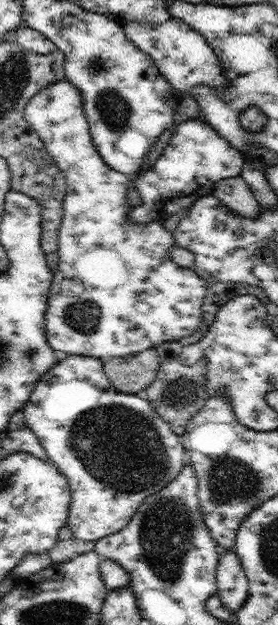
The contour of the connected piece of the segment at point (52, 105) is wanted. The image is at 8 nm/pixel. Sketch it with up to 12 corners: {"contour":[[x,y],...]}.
{"contour":[[78,88],[24,117],[66,178],[45,313],[106,361],[204,330],[208,284],[128,220]]}

